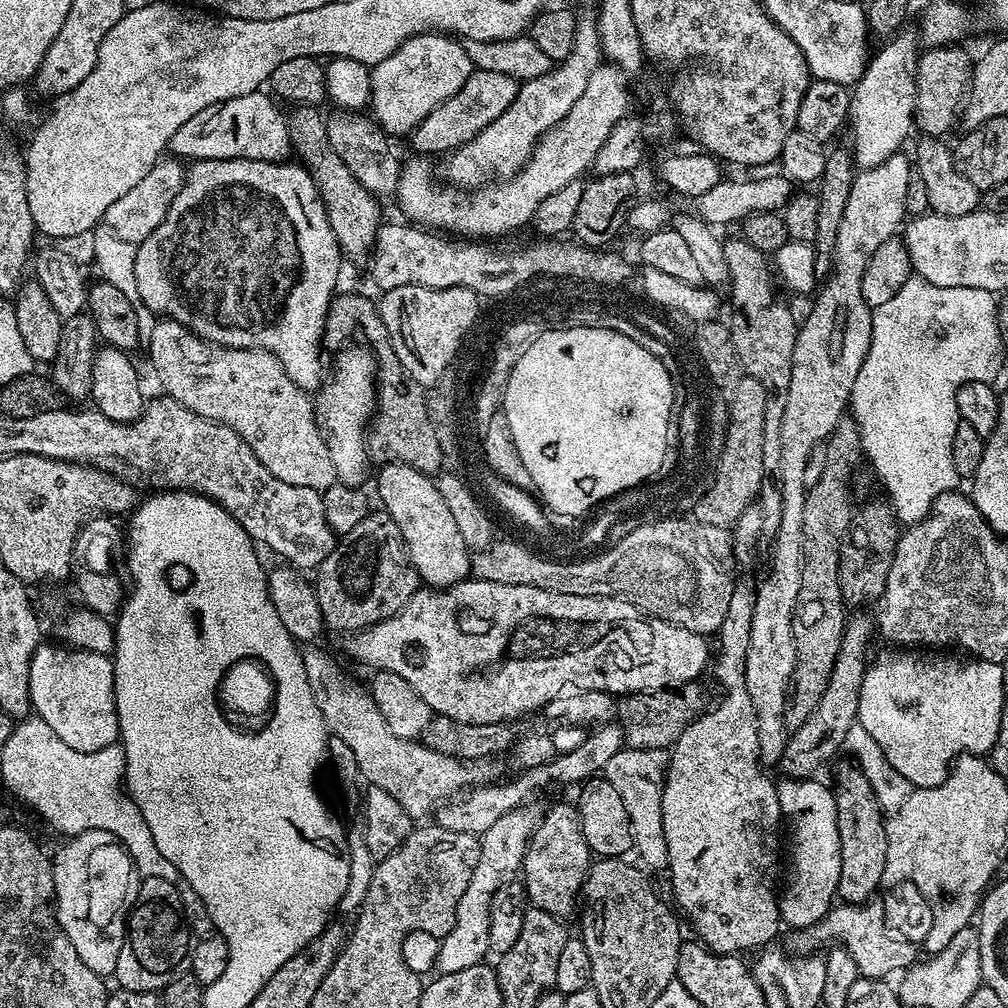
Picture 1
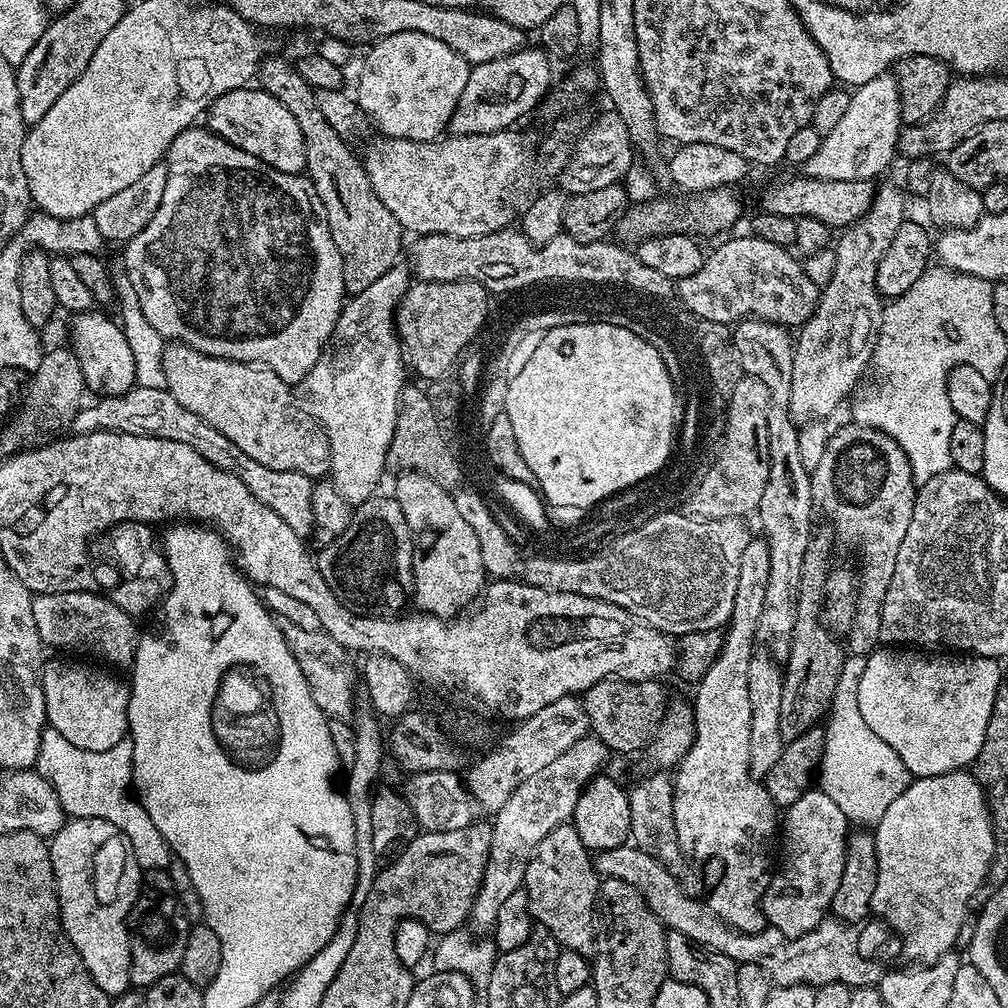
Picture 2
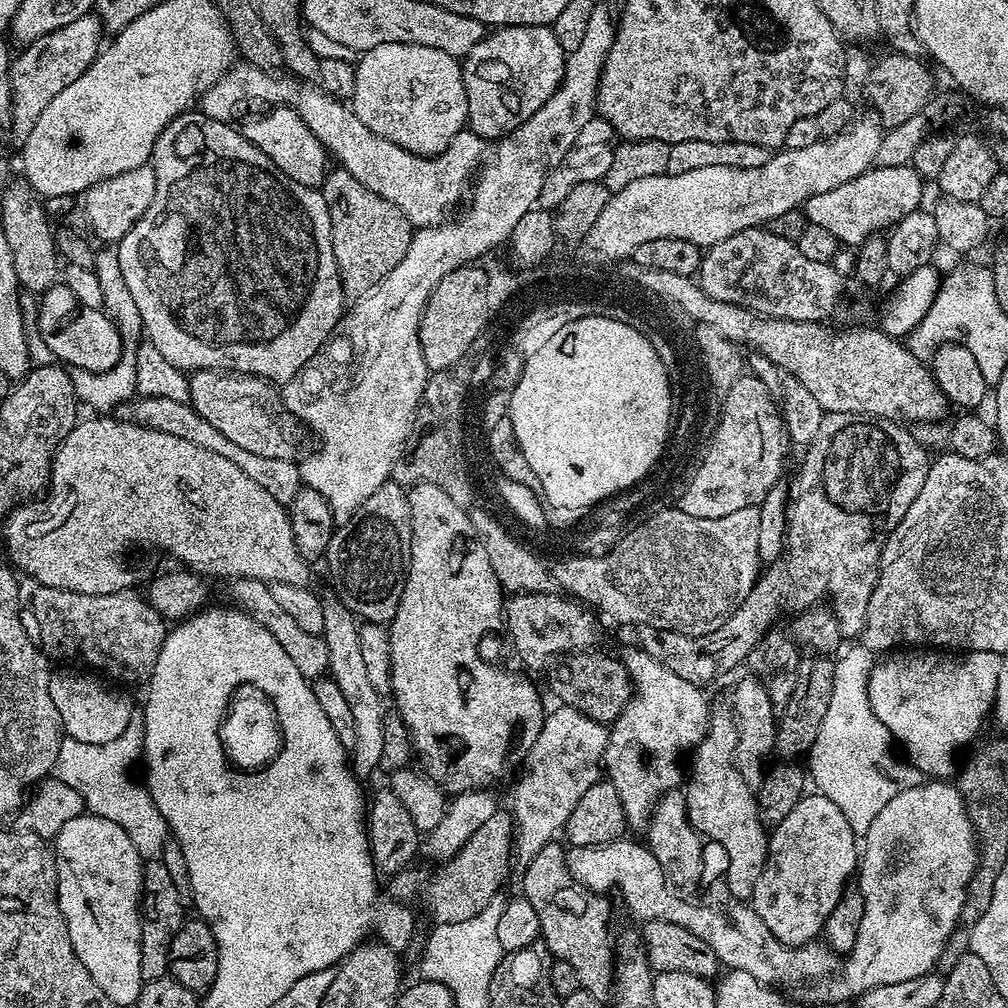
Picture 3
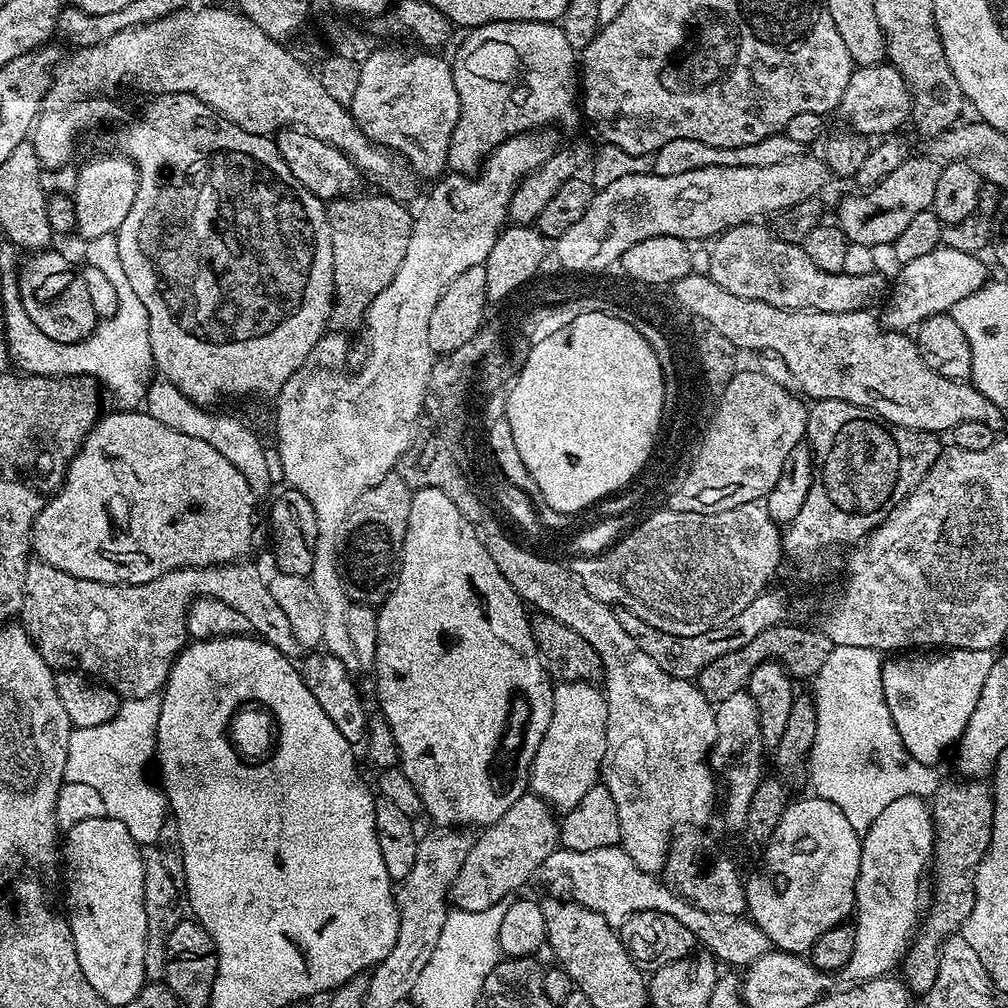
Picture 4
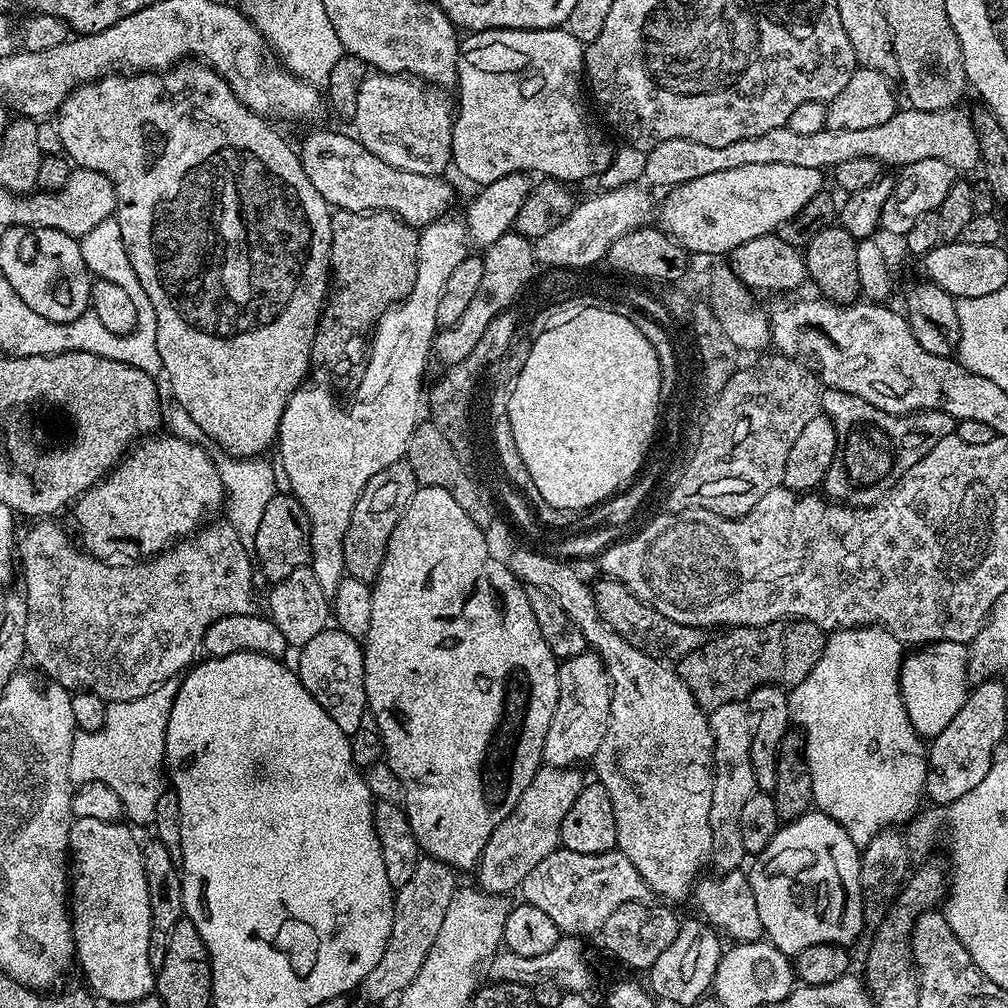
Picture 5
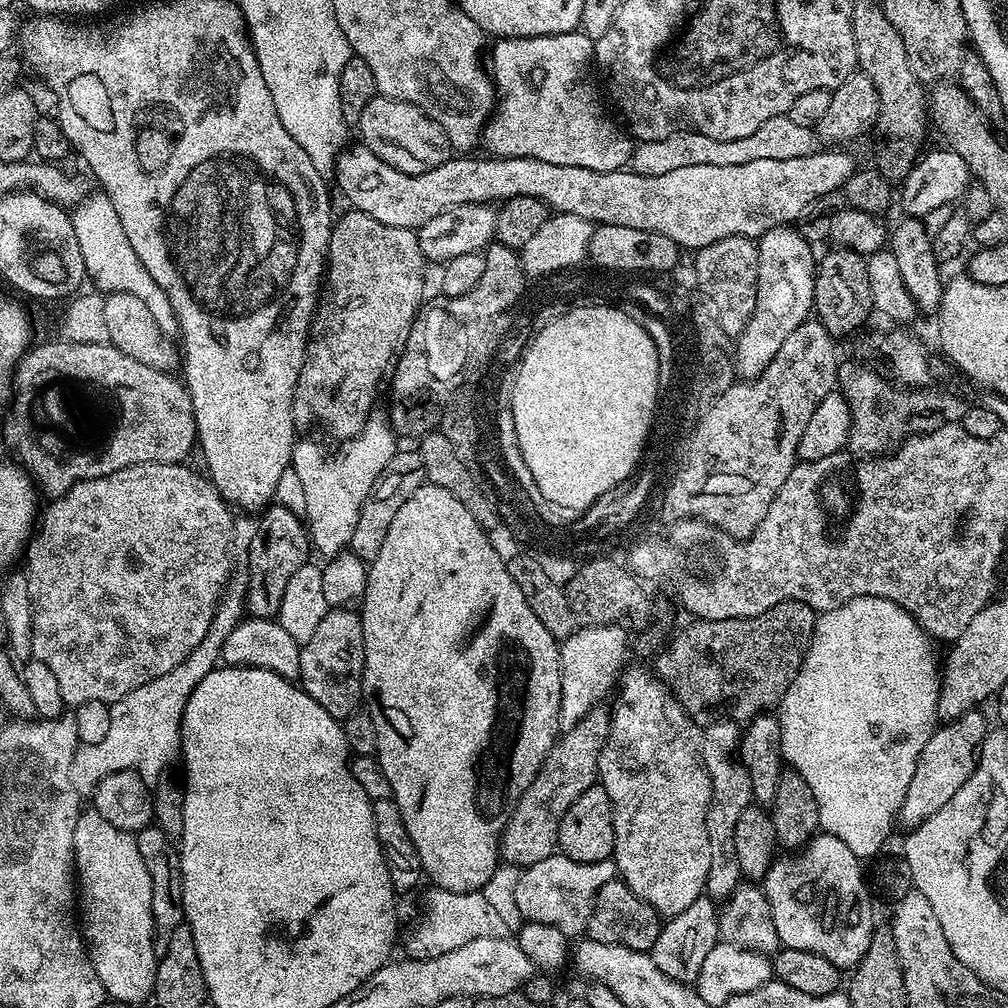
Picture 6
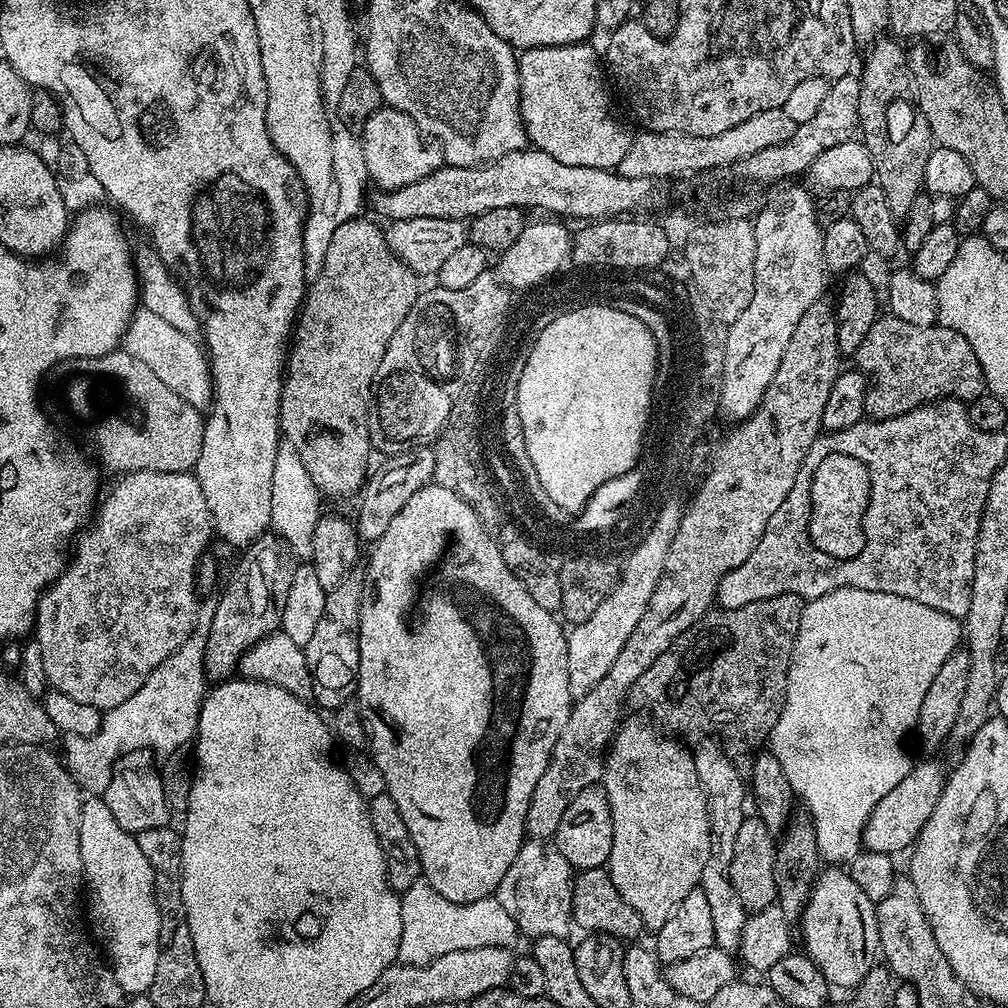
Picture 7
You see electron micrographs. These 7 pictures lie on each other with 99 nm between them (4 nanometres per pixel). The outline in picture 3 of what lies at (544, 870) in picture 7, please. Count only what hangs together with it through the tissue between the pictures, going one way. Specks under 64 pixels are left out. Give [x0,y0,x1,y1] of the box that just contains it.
[566,838,838,986]

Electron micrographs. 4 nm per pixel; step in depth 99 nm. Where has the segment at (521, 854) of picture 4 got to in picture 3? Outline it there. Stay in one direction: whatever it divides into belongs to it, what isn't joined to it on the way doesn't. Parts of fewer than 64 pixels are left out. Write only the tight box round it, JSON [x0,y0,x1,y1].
[428,810,514,924]

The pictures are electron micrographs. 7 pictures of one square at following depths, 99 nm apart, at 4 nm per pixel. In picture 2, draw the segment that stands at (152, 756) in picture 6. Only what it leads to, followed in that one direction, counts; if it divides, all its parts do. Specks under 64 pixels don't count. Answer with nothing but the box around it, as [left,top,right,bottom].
[35,727,172,870]

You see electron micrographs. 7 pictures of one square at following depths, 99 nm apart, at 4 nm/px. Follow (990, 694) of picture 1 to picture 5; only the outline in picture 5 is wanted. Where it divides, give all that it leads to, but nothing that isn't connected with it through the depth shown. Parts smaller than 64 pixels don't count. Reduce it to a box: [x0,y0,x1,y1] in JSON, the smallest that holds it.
[900,640,970,738]

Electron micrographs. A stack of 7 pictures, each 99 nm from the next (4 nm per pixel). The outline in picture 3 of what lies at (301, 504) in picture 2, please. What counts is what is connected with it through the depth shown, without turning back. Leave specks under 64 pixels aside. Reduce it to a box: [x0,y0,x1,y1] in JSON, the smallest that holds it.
[127,397,302,505]

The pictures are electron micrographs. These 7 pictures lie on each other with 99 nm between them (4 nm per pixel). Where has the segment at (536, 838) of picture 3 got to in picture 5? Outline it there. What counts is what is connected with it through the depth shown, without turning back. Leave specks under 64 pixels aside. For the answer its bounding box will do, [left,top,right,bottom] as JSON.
[543,650,612,768]

